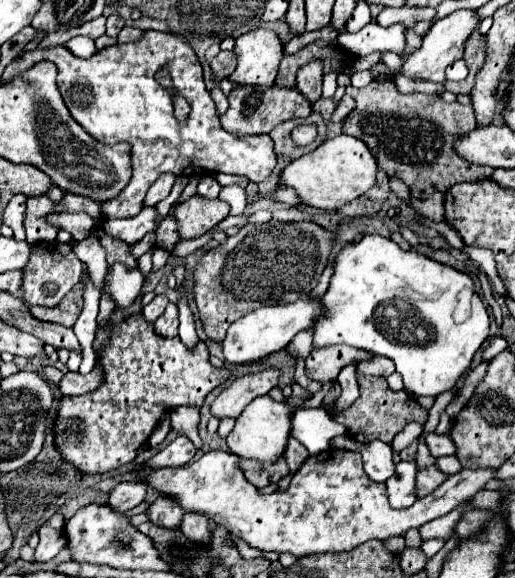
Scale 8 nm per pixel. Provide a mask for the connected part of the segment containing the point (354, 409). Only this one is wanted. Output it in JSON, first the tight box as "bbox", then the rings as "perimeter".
{"bbox":[335,376,427,442],"perimeter":[[[357,376],[359,378],[359,388],[361,394],[341,414],[335,416],[339,424],[345,424],[349,430],[349,436],[357,442],[369,442],[369,440],[381,440],[381,442],[391,442],[397,432],[405,428],[411,420],[425,424],[427,412],[419,406],[419,402],[413,396],[407,396],[405,392],[391,392],[385,378],[373,378],[373,376]]]}

